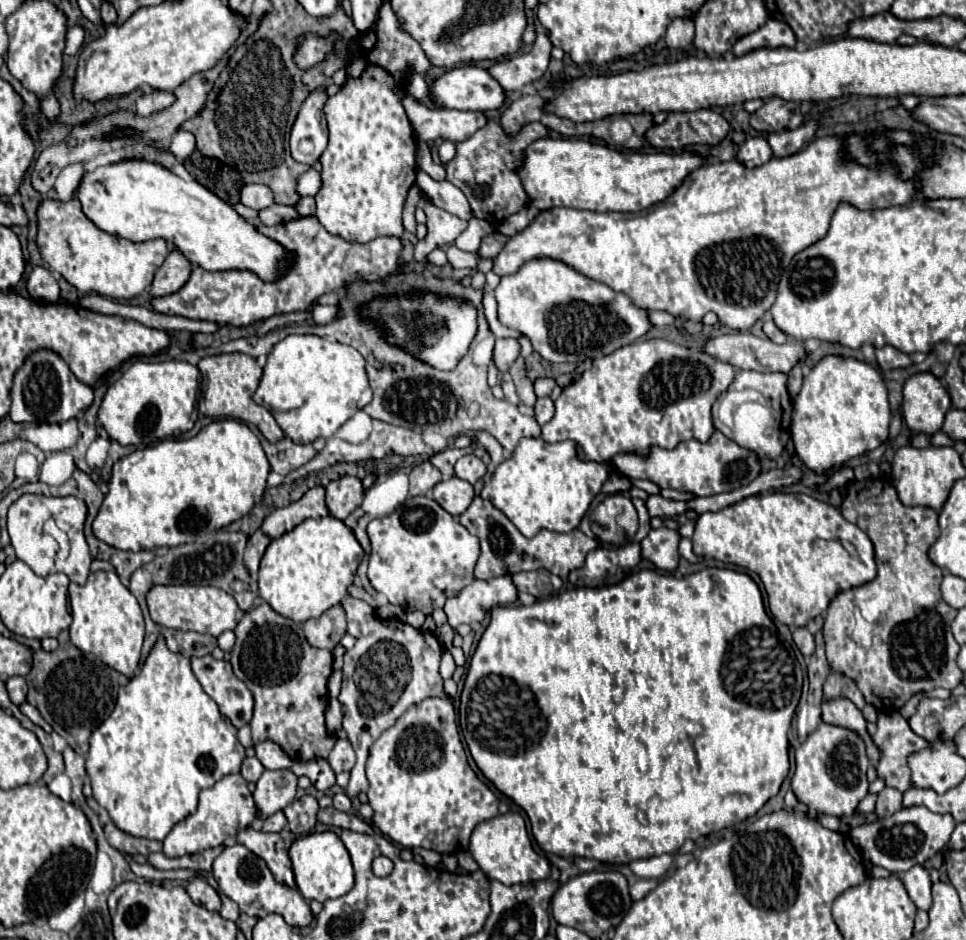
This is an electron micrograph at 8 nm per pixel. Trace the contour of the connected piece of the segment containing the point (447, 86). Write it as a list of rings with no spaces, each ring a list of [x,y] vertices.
[[[460,66],[446,70],[442,76],[434,78],[428,86],[432,102],[438,108],[456,108],[456,110],[496,110],[504,104],[504,90],[490,78],[484,68],[478,66]]]

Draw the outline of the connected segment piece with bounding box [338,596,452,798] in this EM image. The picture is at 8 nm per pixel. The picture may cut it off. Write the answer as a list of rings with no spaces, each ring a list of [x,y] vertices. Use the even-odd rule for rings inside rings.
[[[346,596],[342,606],[348,616],[348,632],[356,636],[356,644],[346,652],[344,664],[344,684],[340,688],[340,706],[344,714],[344,732],[350,738],[354,752],[358,756],[354,770],[350,772],[350,784],[346,794],[350,798],[368,790],[368,778],[364,774],[364,764],[370,754],[370,746],[378,740],[378,736],[394,726],[394,722],[414,704],[436,696],[452,702],[452,696],[444,694],[444,680],[438,674],[438,660],[442,656],[442,646],[432,632],[416,630],[400,620],[380,620],[364,600]],[[400,656],[406,656],[406,666],[400,666]],[[408,668],[408,670],[402,670]],[[352,682],[358,686],[356,708],[360,716],[352,716]]]

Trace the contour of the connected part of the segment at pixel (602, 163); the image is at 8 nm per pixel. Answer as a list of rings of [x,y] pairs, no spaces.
[[[544,138],[526,148],[526,160],[518,174],[524,190],[530,194],[530,200],[538,210],[568,206],[598,212],[640,212],[666,200],[686,180],[686,176],[698,170],[706,160],[708,158],[694,152],[620,152],[586,140]]]

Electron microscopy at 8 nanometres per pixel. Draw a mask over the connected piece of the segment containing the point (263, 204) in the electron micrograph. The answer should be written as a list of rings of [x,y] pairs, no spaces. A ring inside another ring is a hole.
[[[246,184],[240,192],[240,202],[254,210],[262,210],[262,208],[268,208],[270,204],[274,204],[274,198],[272,198],[272,190],[268,186]]]

